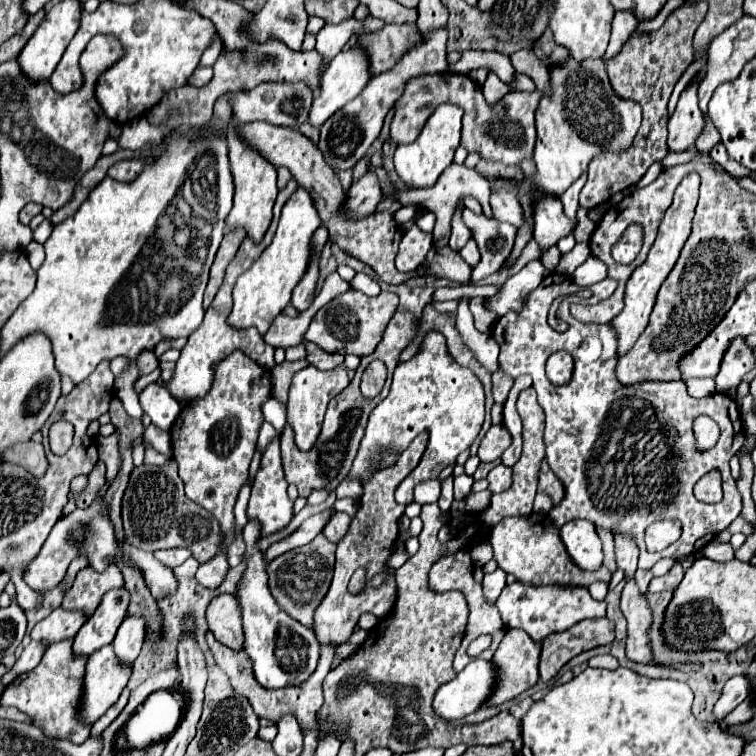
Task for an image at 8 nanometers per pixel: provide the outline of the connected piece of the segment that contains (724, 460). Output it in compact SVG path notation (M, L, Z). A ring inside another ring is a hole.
M551 273L547 279L551 281L543 281L533 291L521 313L509 313L497 321L493 337L501 345L501 369L513 379L531 375L539 405L547 415L543 437L545 459L565 485L565 499L551 509L549 517L557 527L573 519L587 519L597 527L635 535L641 549L641 569L651 569L663 557L681 557L703 549L739 517L743 507L741 493L729 471L729 459L735 453L735 429L729 427L727 413L729 399L719 393L705 399L693 399L687 395L683 381L641 381L621 385L615 377L617 333L613 327L607 323L579 323L579 327L569 327L565 333L553 331L547 325L547 311L553 299L557 295L577 293L579 287L567 275ZM555 351L569 351L575 361L572 379L563 387L553 385L545 375L547 357ZM699 415L709 415L721 427L717 445L707 453L695 451L691 427L693 419ZM713 469L721 471L723 499L707 505L693 497L693 485ZM631 471L635 477L643 479L629 479ZM615 477L627 481L627 489L617 491L617 505L607 501L613 491L611 479ZM663 517L677 517L683 523L683 535L665 551L649 553L643 539L645 529L649 523Z

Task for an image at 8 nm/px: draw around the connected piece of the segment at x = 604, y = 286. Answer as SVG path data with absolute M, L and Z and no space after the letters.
M605 279L605 281L597 283L597 285L593 285L593 299L591 299L591 303L599 303L599 301L611 297L615 287L617 287L615 279Z

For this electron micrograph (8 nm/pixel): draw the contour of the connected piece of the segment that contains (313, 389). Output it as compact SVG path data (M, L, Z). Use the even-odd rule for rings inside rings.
M309 365L293 375L289 387L289 403L287 403L287 425L293 429L295 443L297 447L301 447L301 451L309 451L315 445L321 433L321 425L329 401L337 397L341 391L345 391L347 385L349 385L349 377L345 367L339 367L339 371L317 371L317 367Z

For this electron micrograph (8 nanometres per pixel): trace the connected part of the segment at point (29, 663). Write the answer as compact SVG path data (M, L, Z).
M31 641L31 643L23 649L21 657L17 659L17 663L11 667L11 673L7 673L7 675L1 679L1 683L9 685L17 675L21 675L21 673L25 673L25 671L31 671L31 669L41 661L41 657L43 657L45 649L47 649L45 645Z

